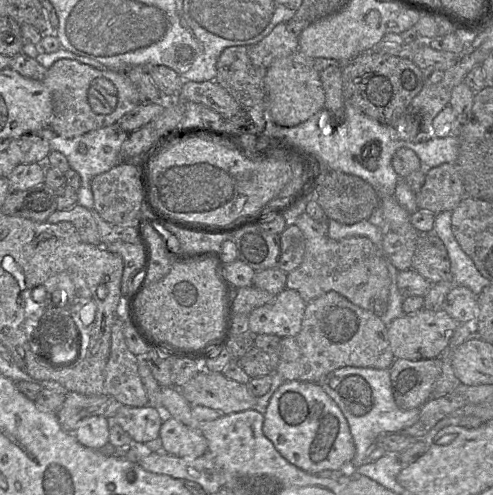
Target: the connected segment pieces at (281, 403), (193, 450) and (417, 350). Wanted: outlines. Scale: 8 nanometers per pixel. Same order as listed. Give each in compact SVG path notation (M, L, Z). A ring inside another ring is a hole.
M284 382L263 416L263 434L284 459L299 469L318 475L323 471L344 472L351 466L355 445L348 422L319 383Z
M164 416L159 433L158 448L172 456L197 458L207 453L208 443L201 432L172 417Z
M422 308L414 313L402 314L387 325L395 359L425 360L441 357L459 324L442 309L434 311Z

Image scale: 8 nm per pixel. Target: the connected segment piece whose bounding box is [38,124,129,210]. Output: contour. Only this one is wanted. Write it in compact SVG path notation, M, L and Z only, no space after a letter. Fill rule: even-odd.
M114 124L90 131L72 139L64 139L58 136L50 127L42 129L38 134L49 143L52 151L62 153L68 160L70 168L79 174L81 185L77 191L77 203L87 209L93 209L94 200L91 190L91 180L120 163L120 149L129 133L122 130L117 124ZM80 144L86 145L87 152L85 154L78 152Z

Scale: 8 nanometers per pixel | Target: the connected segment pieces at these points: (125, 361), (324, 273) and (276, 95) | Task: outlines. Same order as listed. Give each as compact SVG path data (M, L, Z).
M121 318L112 327L103 394L113 397L123 406L144 407L149 404L149 398L138 372L139 358L129 351L124 329Z
M306 212L300 214L294 224L304 234L306 245L301 264L287 274L286 288L296 290L306 303L335 291L378 317L384 315L389 303L391 279L377 246L365 236L333 240L321 232L320 222Z
M300 51L289 56L275 59L267 68L264 78L264 87L267 94L267 114L270 124L292 127L308 120L325 106L325 92L320 80L320 72L315 67L313 60Z

